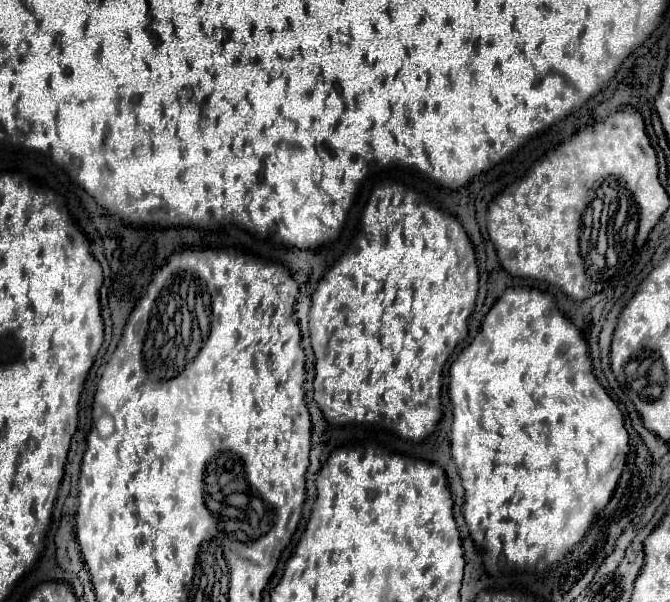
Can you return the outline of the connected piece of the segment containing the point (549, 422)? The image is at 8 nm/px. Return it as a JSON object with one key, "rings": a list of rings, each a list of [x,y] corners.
{"rings":[[[515,287],[508,288],[498,302],[492,306],[492,310],[486,314],[480,332],[472,340],[472,344],[462,350],[462,354],[456,358],[456,362],[450,368],[450,398],[454,404],[454,422],[452,422],[452,458],[456,456],[456,468],[458,476],[462,480],[464,488],[464,518],[468,524],[468,532],[472,540],[482,546],[484,554],[484,566],[486,570],[494,572],[496,562],[500,556],[508,556],[509,565],[517,571],[552,572],[552,566],[560,562],[564,556],[572,552],[574,546],[578,546],[584,536],[588,534],[590,526],[594,524],[596,516],[606,508],[610,502],[624,462],[626,454],[630,450],[628,446],[628,432],[624,428],[624,418],[618,408],[618,404],[608,396],[608,392],[602,388],[602,384],[592,374],[592,360],[588,354],[588,344],[582,332],[574,326],[570,320],[562,316],[562,312],[556,308],[552,296],[534,288]]]}

